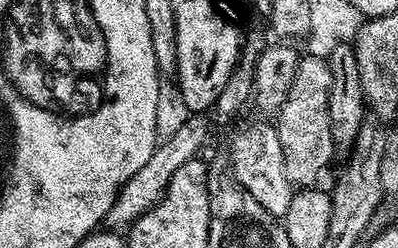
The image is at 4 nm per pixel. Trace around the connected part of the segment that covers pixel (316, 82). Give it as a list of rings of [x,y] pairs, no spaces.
[[[305,56],[295,68],[295,80],[291,80],[291,92],[275,114],[279,144],[283,148],[283,164],[294,187],[309,188],[321,178],[335,155],[331,136],[329,97],[331,96],[331,68],[324,57]]]

